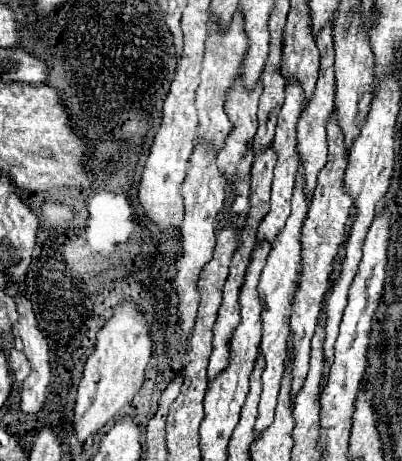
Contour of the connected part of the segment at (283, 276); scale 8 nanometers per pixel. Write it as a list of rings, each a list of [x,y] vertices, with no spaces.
[[[297,173],[295,179],[295,193],[293,193],[293,209],[291,215],[285,223],[285,227],[281,229],[279,237],[275,237],[275,243],[271,245],[271,253],[267,257],[267,263],[263,267],[261,279],[259,279],[259,299],[263,305],[263,335],[261,335],[261,345],[259,351],[265,357],[265,369],[261,373],[261,383],[263,383],[263,391],[259,397],[259,409],[257,409],[257,419],[255,419],[255,429],[253,435],[255,439],[261,437],[263,429],[267,429],[273,421],[275,415],[275,405],[277,405],[277,393],[281,387],[281,377],[285,371],[285,357],[287,357],[287,319],[289,319],[289,303],[291,303],[291,295],[295,291],[295,281],[297,281],[297,273],[299,273],[299,261],[301,261],[301,227],[303,227],[303,219],[307,215],[307,201],[303,195],[303,173]]]

